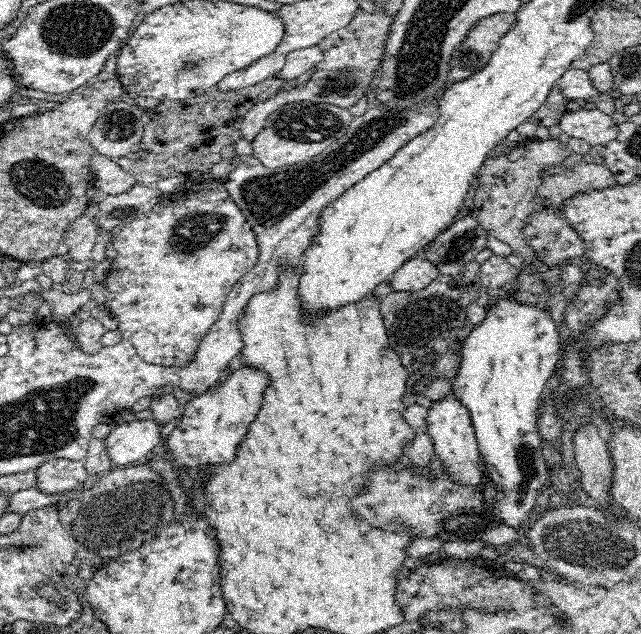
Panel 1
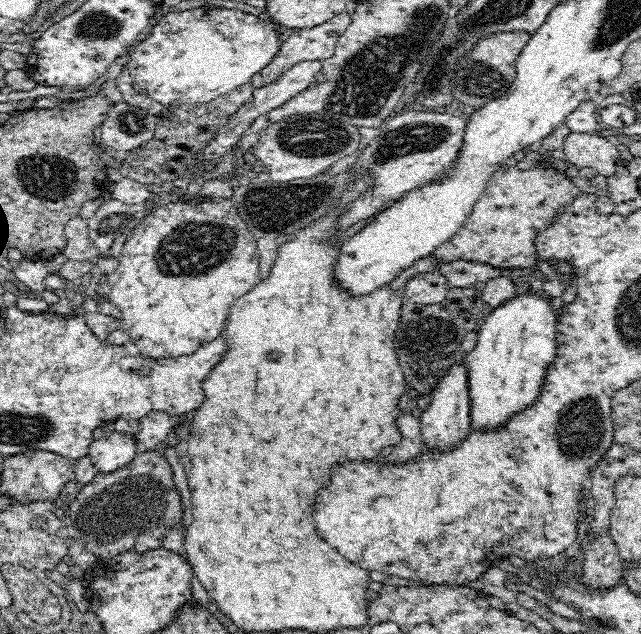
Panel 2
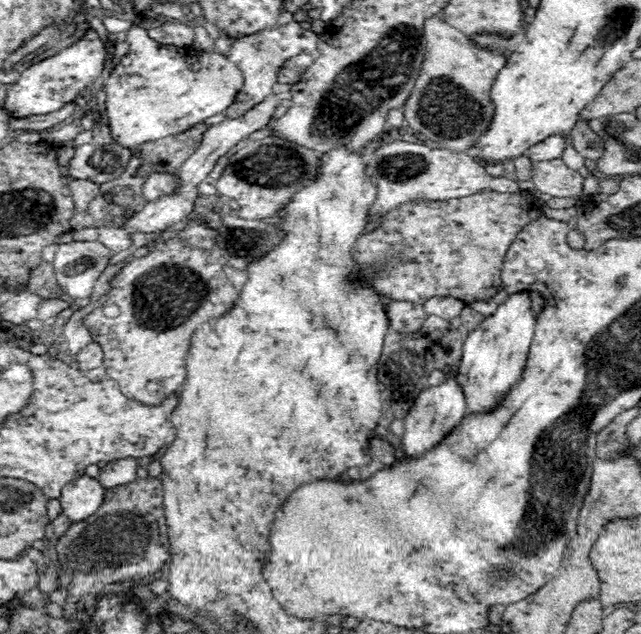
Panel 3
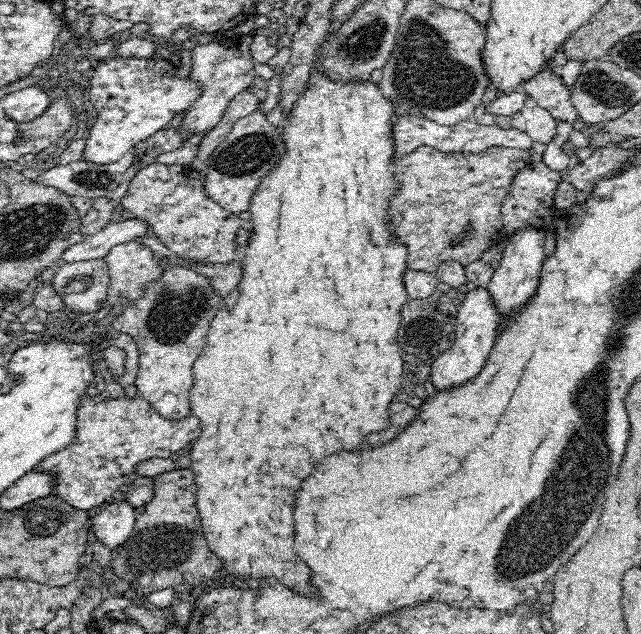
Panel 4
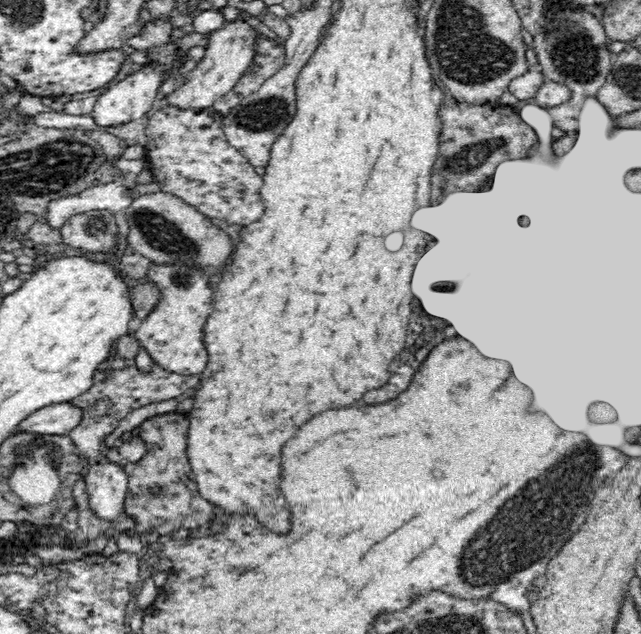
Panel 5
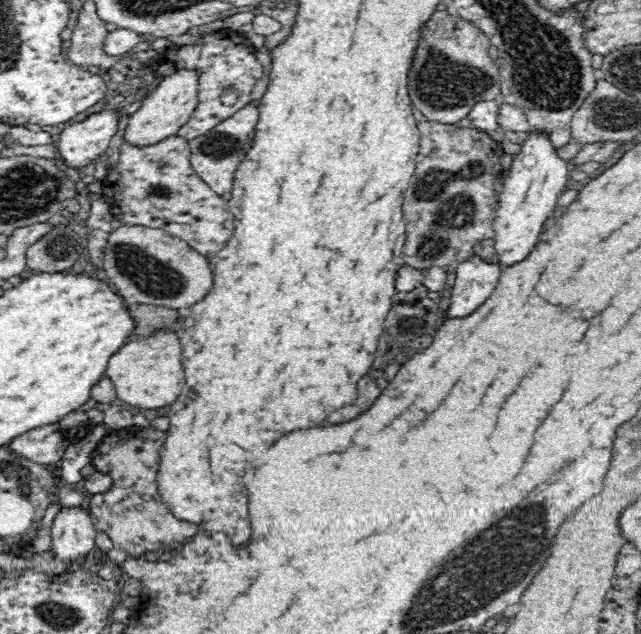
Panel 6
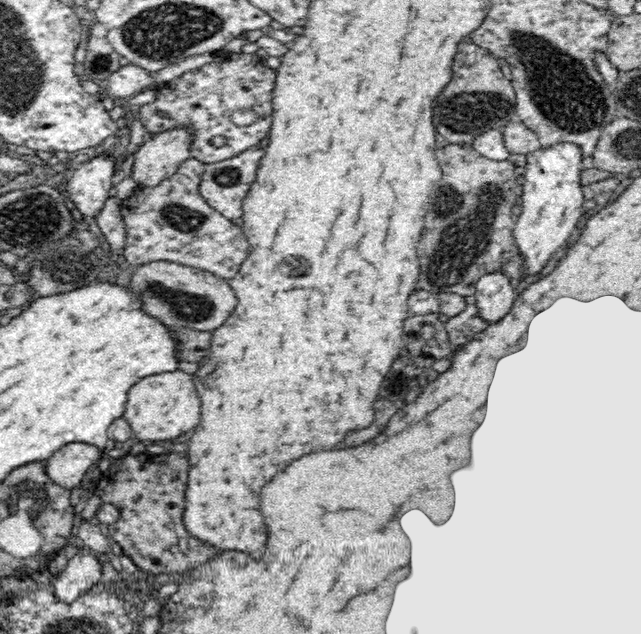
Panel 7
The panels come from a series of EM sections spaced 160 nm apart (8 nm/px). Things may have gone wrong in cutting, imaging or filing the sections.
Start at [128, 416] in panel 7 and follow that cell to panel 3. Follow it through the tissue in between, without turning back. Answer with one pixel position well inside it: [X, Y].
[163, 298]

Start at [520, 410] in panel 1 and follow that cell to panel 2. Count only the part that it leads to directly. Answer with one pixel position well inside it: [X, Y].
[517, 342]

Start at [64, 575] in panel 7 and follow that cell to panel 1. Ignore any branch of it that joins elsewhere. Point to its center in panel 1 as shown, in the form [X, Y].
[128, 443]

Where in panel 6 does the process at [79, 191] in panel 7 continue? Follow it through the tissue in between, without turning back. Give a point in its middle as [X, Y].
[80, 144]

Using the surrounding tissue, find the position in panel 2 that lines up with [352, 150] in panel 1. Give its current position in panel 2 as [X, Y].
[367, 167]

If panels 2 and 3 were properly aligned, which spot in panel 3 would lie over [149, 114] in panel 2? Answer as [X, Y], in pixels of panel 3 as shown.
[125, 151]

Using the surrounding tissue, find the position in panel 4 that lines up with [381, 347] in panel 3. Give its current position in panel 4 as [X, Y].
[397, 322]

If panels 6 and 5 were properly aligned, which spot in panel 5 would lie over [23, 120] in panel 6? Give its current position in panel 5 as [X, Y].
[51, 92]

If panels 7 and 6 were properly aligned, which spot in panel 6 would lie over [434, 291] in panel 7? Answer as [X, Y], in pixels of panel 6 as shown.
[416, 263]

